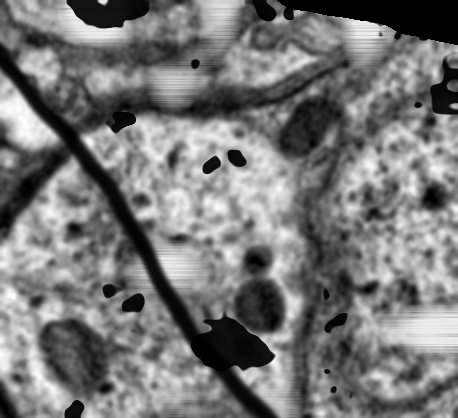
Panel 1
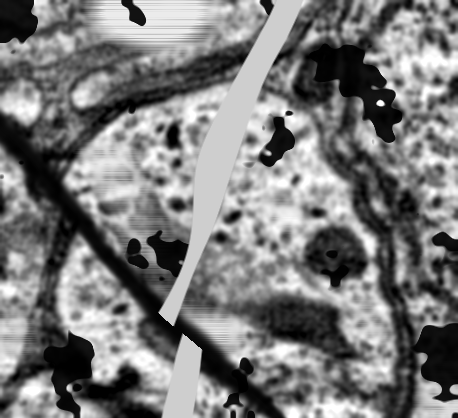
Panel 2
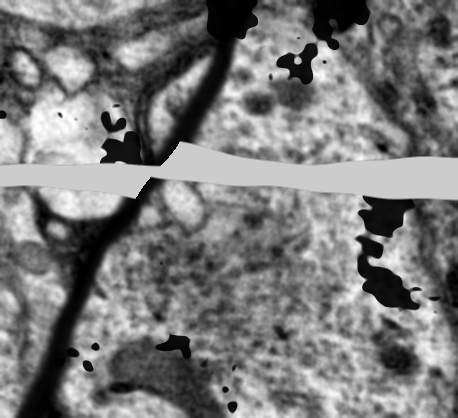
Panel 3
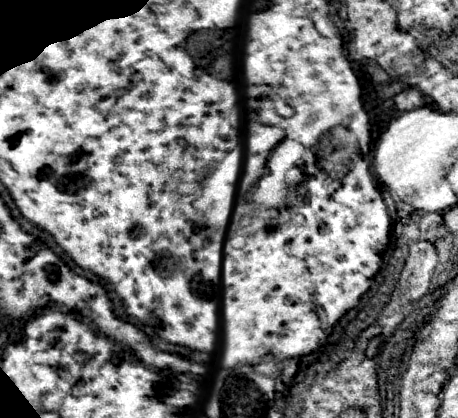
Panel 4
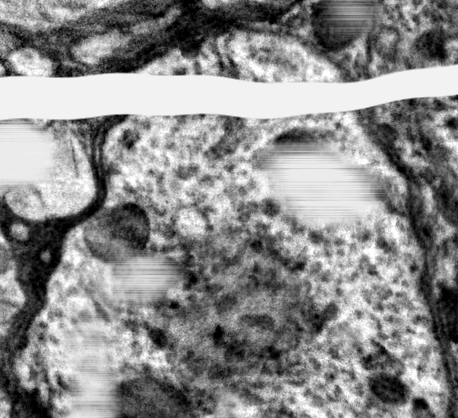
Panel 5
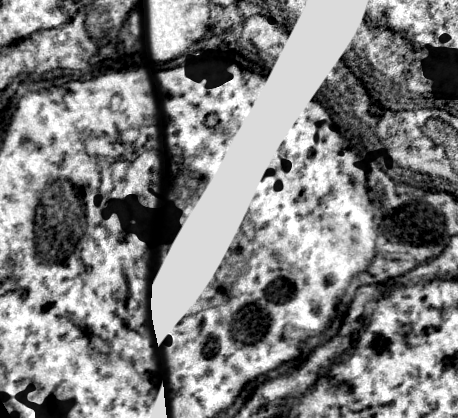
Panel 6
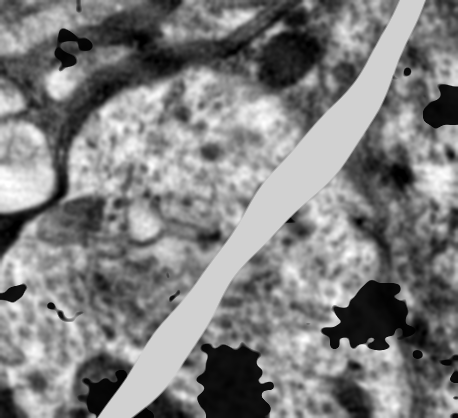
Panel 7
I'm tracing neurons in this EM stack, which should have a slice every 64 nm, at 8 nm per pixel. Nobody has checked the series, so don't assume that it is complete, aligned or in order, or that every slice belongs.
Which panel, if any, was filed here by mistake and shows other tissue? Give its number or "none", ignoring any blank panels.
none

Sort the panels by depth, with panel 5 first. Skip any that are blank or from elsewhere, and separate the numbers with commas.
5, 3, 7, 4, 6, 1, 2

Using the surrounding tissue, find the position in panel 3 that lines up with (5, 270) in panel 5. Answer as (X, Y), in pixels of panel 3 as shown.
(43, 271)

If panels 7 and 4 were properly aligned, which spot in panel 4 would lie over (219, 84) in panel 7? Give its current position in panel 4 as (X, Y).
(282, 351)

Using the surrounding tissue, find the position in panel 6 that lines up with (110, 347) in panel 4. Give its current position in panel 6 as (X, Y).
(329, 391)

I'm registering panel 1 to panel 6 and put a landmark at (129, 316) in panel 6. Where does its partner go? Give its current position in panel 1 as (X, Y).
(200, 378)

